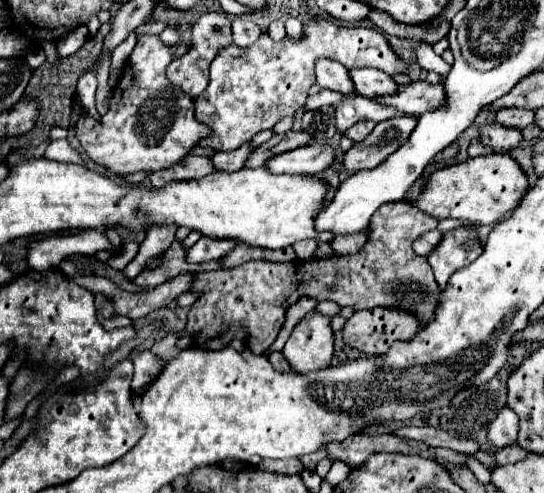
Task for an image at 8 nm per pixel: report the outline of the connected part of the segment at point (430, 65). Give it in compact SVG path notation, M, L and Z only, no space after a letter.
M423 43L421 47L417 47L415 55L417 55L417 63L419 63L423 69L427 69L427 71L435 71L437 75L447 77L447 73L449 73L449 69L451 69L451 65L449 65L449 63L445 63L445 61L443 61L435 51L433 51L433 47L431 47L431 45Z

